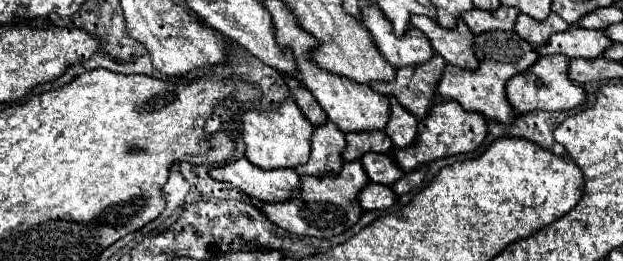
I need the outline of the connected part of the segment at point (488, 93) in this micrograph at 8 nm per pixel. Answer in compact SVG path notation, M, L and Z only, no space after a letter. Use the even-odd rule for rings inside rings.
M491 31L491 33L477 35L473 45L475 45L475 55L479 59L479 69L465 71L465 69L447 65L437 85L437 91L447 99L455 99L467 111L477 111L491 121L509 125L511 121L515 121L517 113L505 95L505 85L513 75L519 75L525 69L529 69L529 65L533 65L539 59L539 53L527 41L523 41L515 31L507 31L507 33Z

